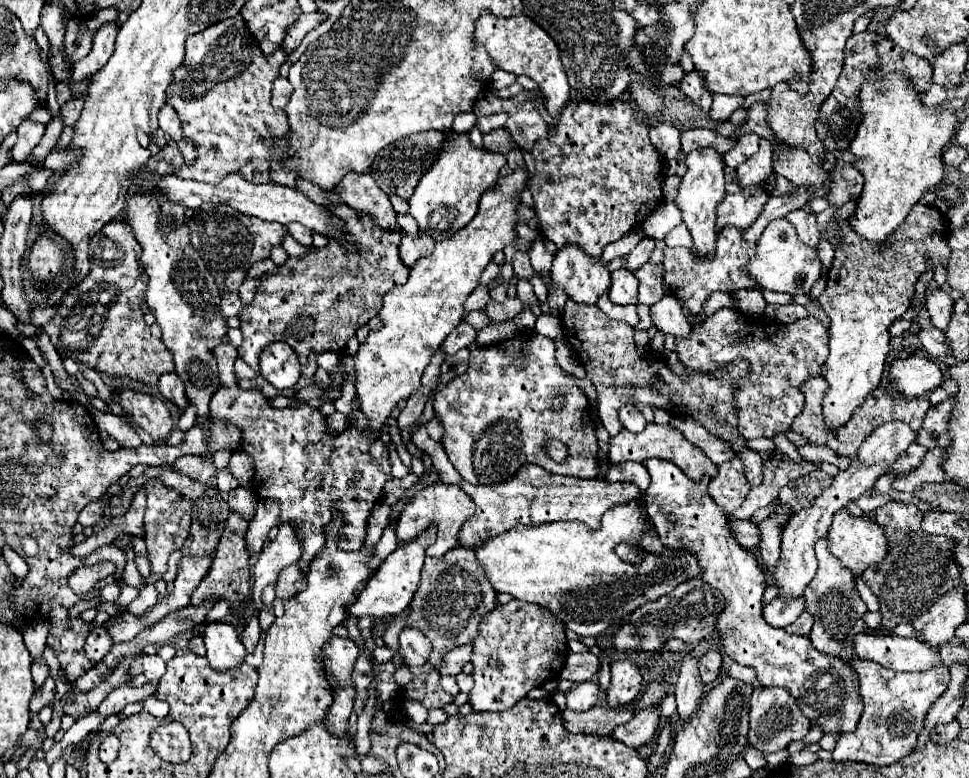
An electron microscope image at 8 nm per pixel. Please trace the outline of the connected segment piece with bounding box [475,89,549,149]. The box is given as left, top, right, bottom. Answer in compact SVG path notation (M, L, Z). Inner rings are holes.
M523 89L517 97L507 99L507 103L489 103L489 93L485 93L475 103L477 115L499 111L509 113L505 129L509 129L521 149L531 149L537 139L543 139L549 133L549 123L541 117L533 91Z

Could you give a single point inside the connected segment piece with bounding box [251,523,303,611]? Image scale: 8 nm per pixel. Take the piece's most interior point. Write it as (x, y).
(284, 549)

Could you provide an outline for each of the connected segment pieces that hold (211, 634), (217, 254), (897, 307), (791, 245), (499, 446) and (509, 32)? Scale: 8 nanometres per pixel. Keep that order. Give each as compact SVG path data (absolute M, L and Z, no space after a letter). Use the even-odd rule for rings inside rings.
M211 623L203 633L207 661L215 671L231 671L245 661L245 647L237 631L227 623Z
M221 203L197 207L193 217L187 221L187 227L191 235L191 247L199 251L217 287L221 289L221 313L227 317L241 315L245 305L239 299L239 287L233 287L233 285L241 285L245 281L245 273L249 265L253 265L255 261L267 259L269 249L273 245L281 245L281 239L287 229L281 223L269 223L263 219L255 219Z
M915 203L915 207L909 211L907 219L897 227L895 235L883 243L883 251L875 251L867 239L859 239L851 227L847 227L845 219L837 221L839 231L839 245L835 245L835 261L827 273L827 287L819 295L819 303L825 309L825 313L831 319L829 325L829 357L823 367L823 377L829 383L829 391L823 399L823 415L827 421L827 427L837 429L853 415L853 411L863 405L867 395L879 385L885 369L885 359L889 353L889 325L895 319L901 319L901 315L909 309L909 297L915 293L917 277L923 271L935 271L937 267L947 267L951 259L951 247L947 243L949 237L949 223L941 211L937 211L931 205Z
M775 219L763 231L757 245L757 253L749 261L747 271L757 279L761 287L769 291L807 295L811 285L821 277L821 261L817 257L817 251L799 239L797 229L787 219Z
M537 331L517 333L507 341L471 349L467 373L443 385L439 393L435 393L433 407L445 429L441 443L449 455L449 461L469 483L499 483L501 479L507 479L507 475L511 477L523 463L537 463L547 467L547 471L573 477L597 477L595 427L587 427L585 423L587 397L583 389L575 385L573 377L559 367L555 341L539 335ZM551 439L557 439L563 445L573 445L573 451L565 457L565 461L557 463L547 455L547 441Z
M481 11L479 19L475 21L475 39L487 49L499 69L515 75L527 75L539 85L551 117L557 117L563 111L569 101L569 83L561 65L559 47L537 23L533 23L527 15L495 17L491 11Z

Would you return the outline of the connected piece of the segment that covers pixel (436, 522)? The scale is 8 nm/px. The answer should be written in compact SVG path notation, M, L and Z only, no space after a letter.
M435 483L423 491L419 491L405 505L405 509L397 521L395 535L397 535L399 543L409 543L411 539L415 539L419 533L427 531L429 527L437 527L437 541L429 547L429 557L441 557L457 545L455 535L459 533L465 519L469 519L473 513L475 513L475 503L471 501L471 497L465 491L461 491L457 485L447 487L443 483Z

